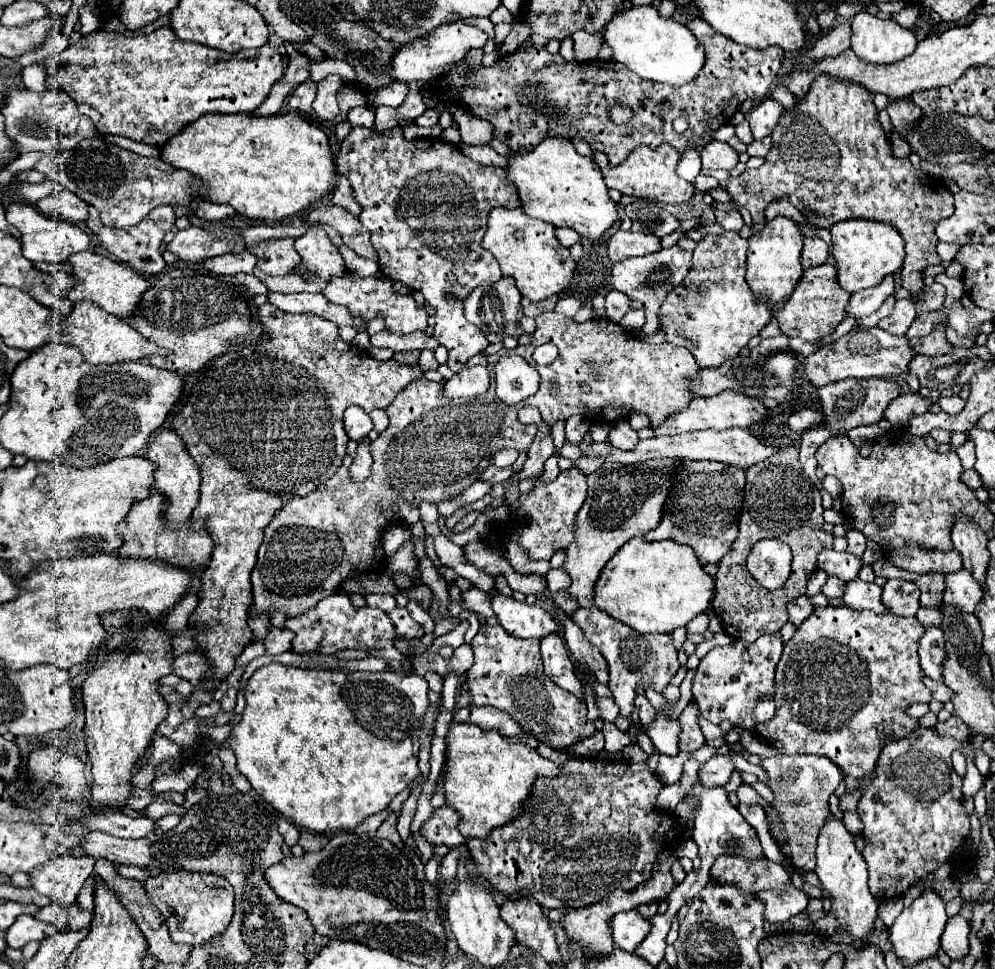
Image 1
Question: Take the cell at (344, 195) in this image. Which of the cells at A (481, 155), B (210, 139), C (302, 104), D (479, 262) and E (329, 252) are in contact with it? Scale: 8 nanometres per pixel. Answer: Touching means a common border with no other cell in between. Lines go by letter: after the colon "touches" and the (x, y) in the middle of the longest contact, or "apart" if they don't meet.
A: apart
B: touches (335, 184)
C: apart
D: touches (353, 192)
E: apart

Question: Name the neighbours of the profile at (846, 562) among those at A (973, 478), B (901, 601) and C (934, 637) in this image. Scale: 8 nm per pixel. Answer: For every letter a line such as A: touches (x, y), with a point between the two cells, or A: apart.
A: apart
B: apart
C: apart

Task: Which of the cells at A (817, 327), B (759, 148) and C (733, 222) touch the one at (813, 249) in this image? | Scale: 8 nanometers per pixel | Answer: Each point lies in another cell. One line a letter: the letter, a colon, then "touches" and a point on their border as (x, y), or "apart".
A: touches (816, 266)
B: apart
C: apart

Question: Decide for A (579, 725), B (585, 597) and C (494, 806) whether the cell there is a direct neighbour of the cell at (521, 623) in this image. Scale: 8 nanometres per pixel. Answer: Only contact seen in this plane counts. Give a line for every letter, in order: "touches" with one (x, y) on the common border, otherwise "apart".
A: touches (514, 636)
B: apart
C: apart

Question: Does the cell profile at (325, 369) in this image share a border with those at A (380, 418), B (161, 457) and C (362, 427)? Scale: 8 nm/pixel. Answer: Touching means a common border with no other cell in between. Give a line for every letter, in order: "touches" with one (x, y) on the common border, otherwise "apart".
A: touches (374, 408)
B: touches (197, 466)
C: touches (343, 417)

